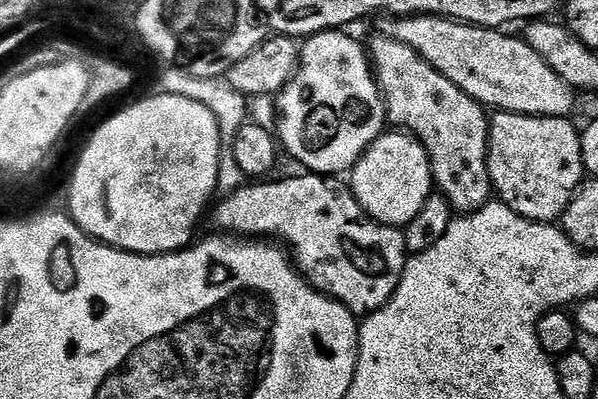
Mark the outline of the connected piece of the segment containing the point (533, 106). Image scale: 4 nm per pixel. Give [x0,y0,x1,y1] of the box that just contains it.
[378,16,576,118]

